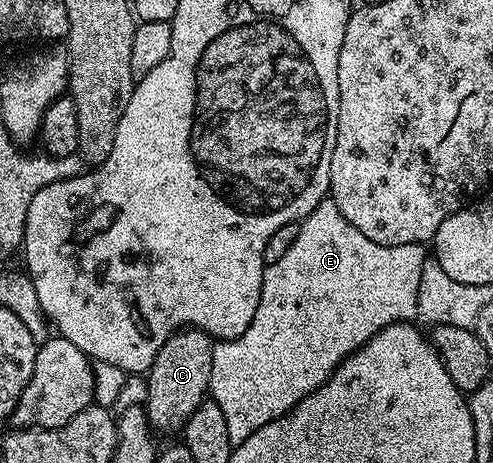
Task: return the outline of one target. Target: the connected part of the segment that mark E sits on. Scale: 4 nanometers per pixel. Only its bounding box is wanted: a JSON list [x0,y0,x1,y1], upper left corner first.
[209,197,429,445]

